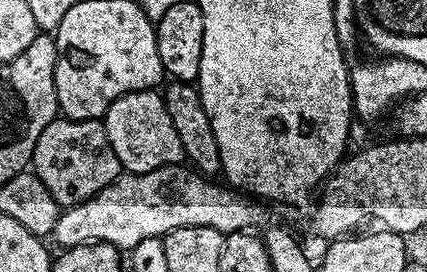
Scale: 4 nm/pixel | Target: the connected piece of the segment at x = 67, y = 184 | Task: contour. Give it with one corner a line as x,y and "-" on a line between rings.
62,116
56,117
45,128
45,132
37,136
30,165
41,184
49,188
53,200
61,204
68,201
67,194
71,200
82,199
88,192
108,186
121,173
119,161
109,144
102,121
73,120

